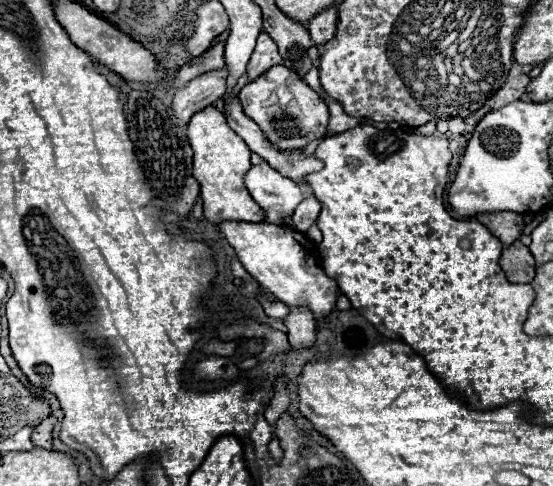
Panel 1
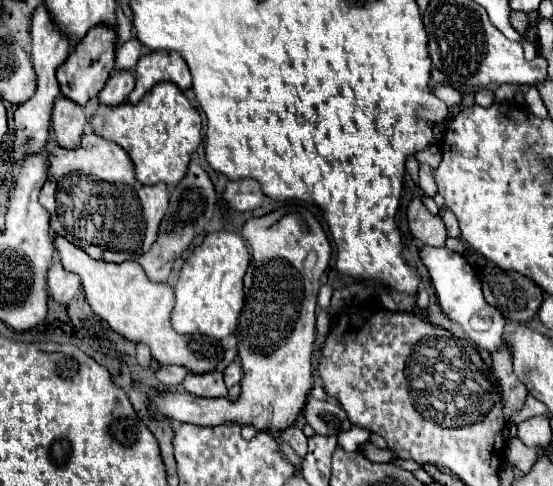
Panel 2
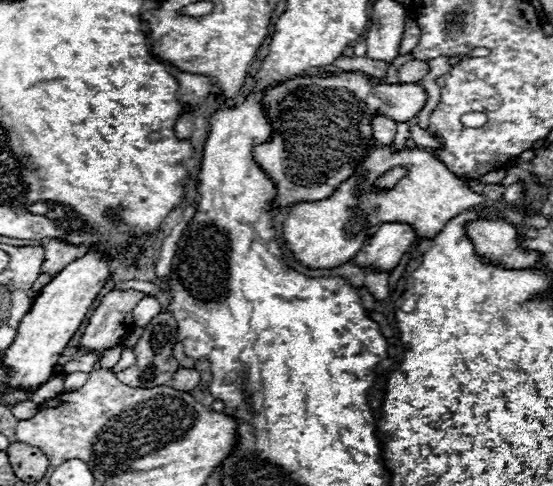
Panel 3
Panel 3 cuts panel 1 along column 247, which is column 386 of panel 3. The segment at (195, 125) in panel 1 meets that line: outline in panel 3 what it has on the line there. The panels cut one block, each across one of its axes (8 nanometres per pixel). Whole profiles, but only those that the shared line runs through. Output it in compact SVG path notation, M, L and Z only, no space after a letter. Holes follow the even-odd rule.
M370 146L364 160L356 164L354 174L344 180L330 198L316 202L296 202L284 220L282 234L294 258L310 268L334 268L352 260L368 238L366 230L380 222L408 222L420 238L432 238L442 226L470 208L484 208L482 196L472 192L468 184L456 178L432 152L422 148L402 148L394 152L390 146ZM390 168L406 168L406 176L390 190L376 190L376 180Z

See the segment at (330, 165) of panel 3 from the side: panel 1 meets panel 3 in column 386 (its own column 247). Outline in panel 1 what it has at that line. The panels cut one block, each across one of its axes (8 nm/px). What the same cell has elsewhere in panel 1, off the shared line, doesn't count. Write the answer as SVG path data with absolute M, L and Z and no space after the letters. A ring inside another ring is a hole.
M272 66L258 80L246 84L238 100L244 108L244 114L252 118L268 136L268 140L280 150L304 148L308 142L324 136L328 124L328 106L324 100L304 84L304 80L286 66Z

